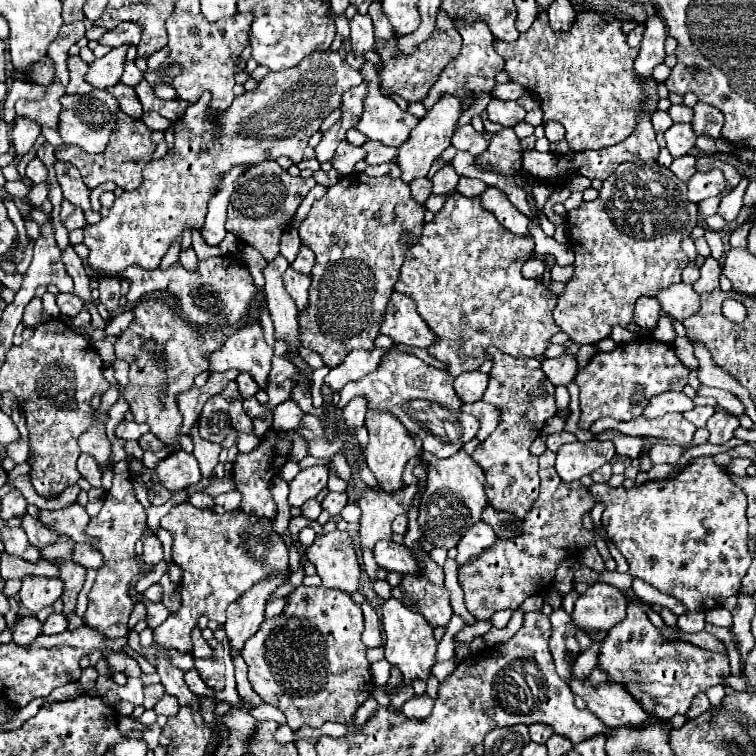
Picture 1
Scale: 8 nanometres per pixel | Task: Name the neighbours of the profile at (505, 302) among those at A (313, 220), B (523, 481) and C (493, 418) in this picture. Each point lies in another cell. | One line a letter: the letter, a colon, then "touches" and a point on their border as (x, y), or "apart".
A: touches (400, 267)
B: touches (506, 353)
C: apart

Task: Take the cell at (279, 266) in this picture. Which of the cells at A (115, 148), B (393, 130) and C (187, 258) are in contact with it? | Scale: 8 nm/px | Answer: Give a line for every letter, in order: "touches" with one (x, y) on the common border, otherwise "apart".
A: apart
B: apart
C: apart

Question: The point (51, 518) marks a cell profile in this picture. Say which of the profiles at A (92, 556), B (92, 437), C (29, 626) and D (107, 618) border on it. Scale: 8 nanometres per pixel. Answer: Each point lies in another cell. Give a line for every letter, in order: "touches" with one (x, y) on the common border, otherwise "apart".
A: touches (83, 542)
B: apart
C: apart
D: touches (86, 533)

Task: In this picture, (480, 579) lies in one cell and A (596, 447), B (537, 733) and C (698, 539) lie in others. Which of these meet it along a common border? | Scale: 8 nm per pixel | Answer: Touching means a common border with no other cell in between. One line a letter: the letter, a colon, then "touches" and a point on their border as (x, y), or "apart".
A: touches (559, 475)
B: apart
C: touches (590, 494)

